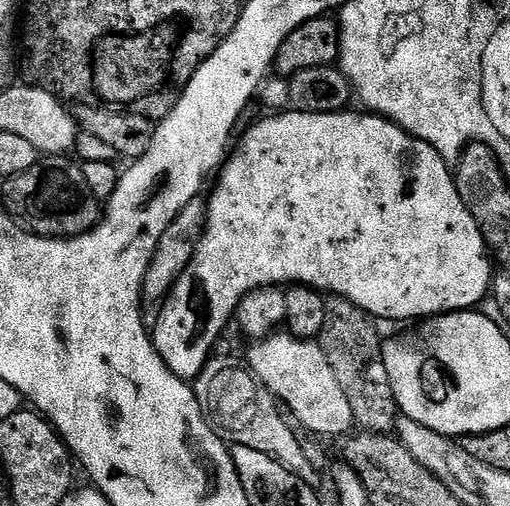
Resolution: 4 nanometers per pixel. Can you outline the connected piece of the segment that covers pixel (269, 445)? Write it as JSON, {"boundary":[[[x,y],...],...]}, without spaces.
{"boundary":[[[214,356],[203,367],[203,371],[195,379],[195,392],[199,399],[199,407],[217,436],[230,446],[242,445],[255,451],[263,451],[271,459],[275,459],[287,471],[291,471],[300,481],[316,486],[318,470],[307,463],[303,450],[291,435],[291,429],[283,421],[282,415],[276,410],[277,398],[269,392],[248,364],[237,362],[236,356]]]}

